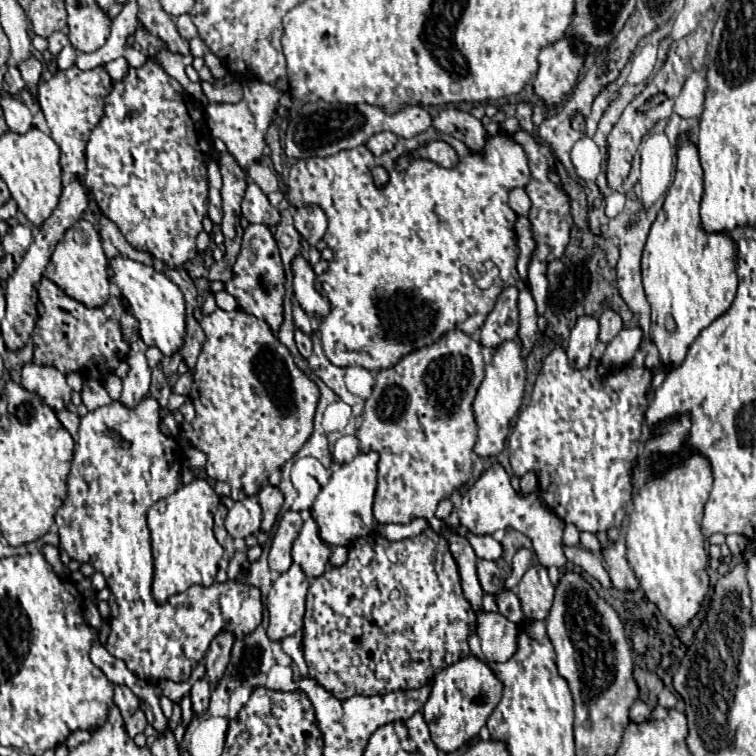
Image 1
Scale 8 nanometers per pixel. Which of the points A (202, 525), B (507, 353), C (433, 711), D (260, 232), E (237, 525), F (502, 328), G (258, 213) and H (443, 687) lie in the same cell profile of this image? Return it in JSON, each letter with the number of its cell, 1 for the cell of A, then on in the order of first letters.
{"A":1,"B":2,"C":3,"D":4,"E":5,"F":6,"G":7,"H":3}

